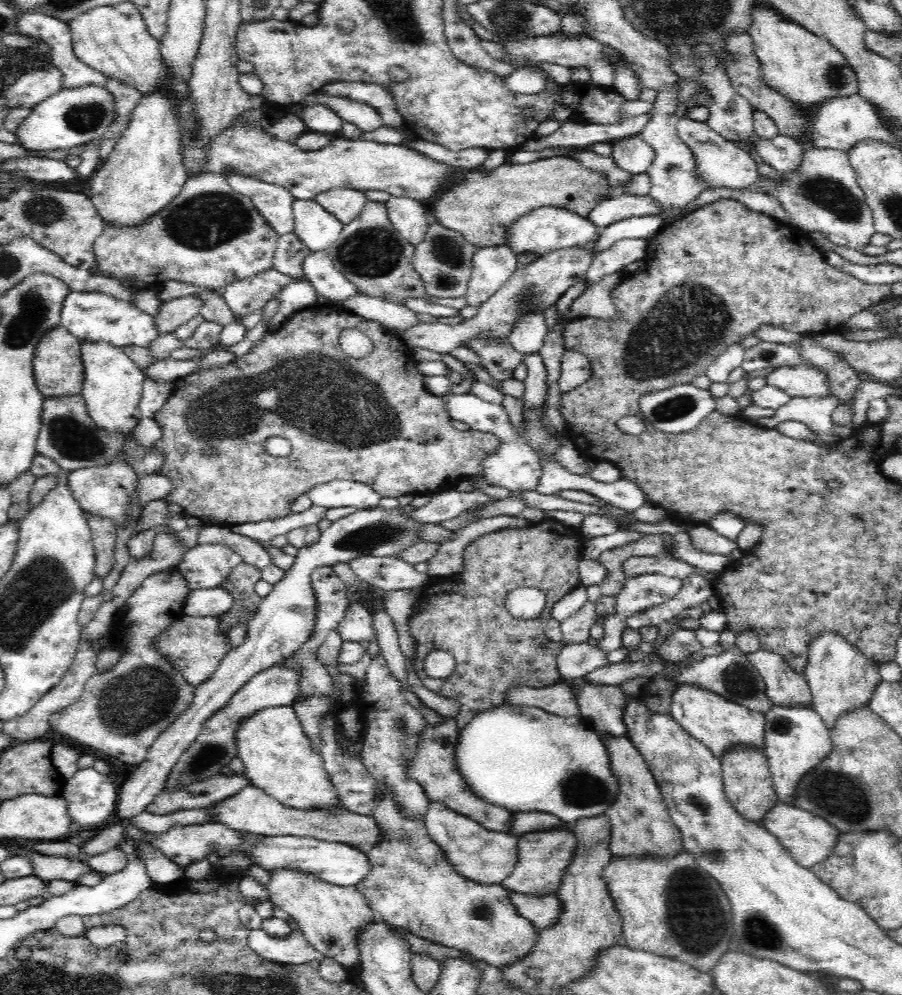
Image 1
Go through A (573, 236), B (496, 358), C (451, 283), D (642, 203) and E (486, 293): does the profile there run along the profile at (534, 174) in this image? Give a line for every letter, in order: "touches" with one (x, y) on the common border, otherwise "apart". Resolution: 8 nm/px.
A: touches (539, 207)
B: apart
C: touches (458, 232)
D: touches (593, 206)
E: touches (490, 246)

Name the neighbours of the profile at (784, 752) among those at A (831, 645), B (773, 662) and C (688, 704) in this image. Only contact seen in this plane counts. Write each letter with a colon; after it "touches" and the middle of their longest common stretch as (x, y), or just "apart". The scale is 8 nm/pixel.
A: touches (819, 715)
B: touches (791, 703)
C: touches (763, 730)

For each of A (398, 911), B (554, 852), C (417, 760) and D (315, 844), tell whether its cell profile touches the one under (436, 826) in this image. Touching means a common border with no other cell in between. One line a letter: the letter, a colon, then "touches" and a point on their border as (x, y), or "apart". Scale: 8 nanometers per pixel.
A: touches (449, 860)
B: touches (515, 862)
C: touches (468, 816)
D: apart

